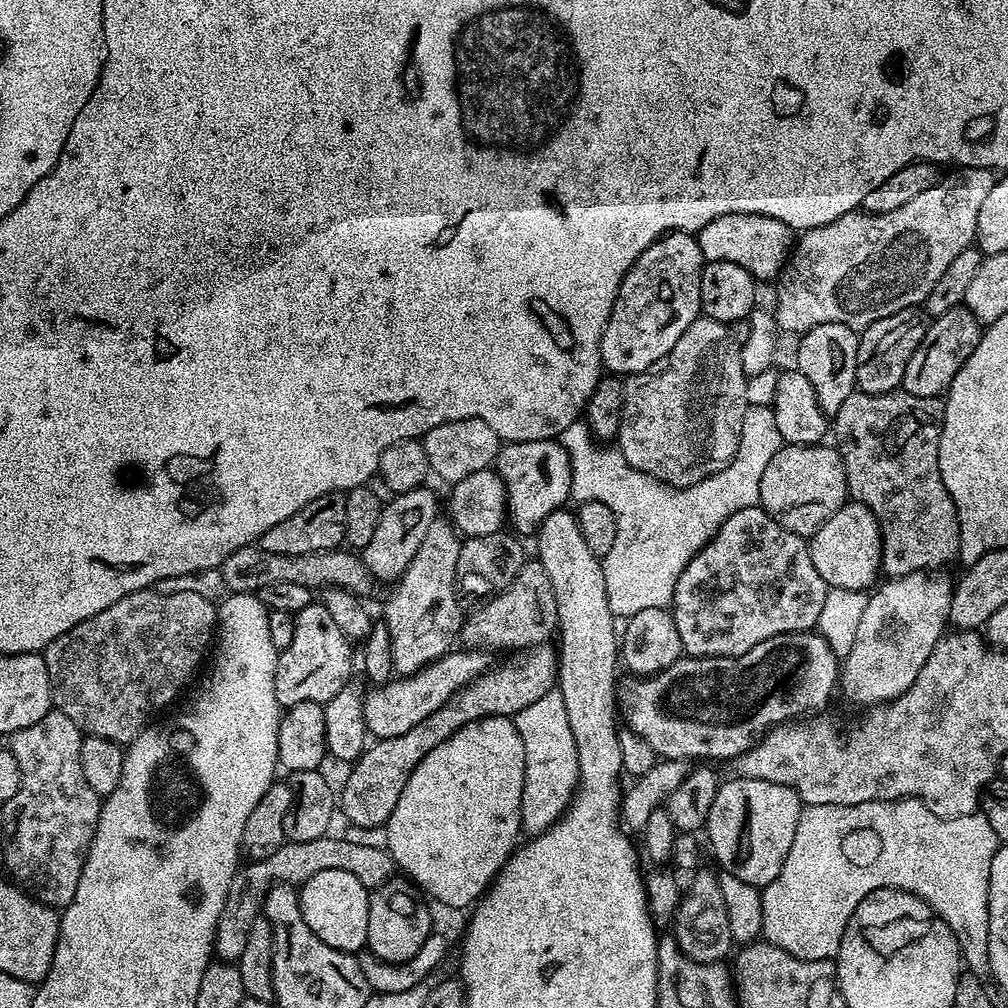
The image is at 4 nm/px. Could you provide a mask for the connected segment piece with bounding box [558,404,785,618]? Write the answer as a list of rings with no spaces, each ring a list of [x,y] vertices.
[[[749,404],[746,418],[742,418],[738,450],[731,462],[718,470],[718,474],[694,482],[694,486],[671,488],[642,470],[634,470],[619,447],[597,443],[583,419],[566,426],[558,439],[570,458],[571,499],[580,504],[602,502],[616,515],[618,534],[614,547],[602,558],[606,598],[616,618],[671,605],[679,575],[707,546],[722,522],[726,522],[730,514],[738,514],[738,510],[759,505],[762,473],[770,458],[785,445],[782,434],[778,434],[771,406]]]

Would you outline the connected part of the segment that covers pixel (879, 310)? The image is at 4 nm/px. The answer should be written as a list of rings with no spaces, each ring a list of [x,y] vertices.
[[[957,167],[949,172],[952,172],[949,176],[941,175],[933,188],[917,194],[911,202],[906,202],[906,206],[898,206],[898,210],[890,210],[888,214],[863,210],[847,212],[842,218],[834,218],[834,222],[826,222],[826,226],[799,233],[788,262],[774,284],[774,313],[779,331],[803,334],[823,324],[841,324],[863,330],[878,318],[923,305],[930,290],[934,290],[934,282],[942,278],[946,266],[950,266],[962,250],[973,247],[978,209],[997,182],[991,168]]]

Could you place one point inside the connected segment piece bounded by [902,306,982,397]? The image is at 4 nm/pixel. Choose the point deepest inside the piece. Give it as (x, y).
(950, 338)

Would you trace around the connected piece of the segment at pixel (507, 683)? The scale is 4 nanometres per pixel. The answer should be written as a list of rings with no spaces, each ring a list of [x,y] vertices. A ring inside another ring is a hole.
[[[537,646],[527,654],[516,654],[505,668],[489,667],[477,680],[471,680],[460,692],[456,692],[430,718],[422,718],[418,726],[406,730],[406,734],[398,734],[398,738],[377,739],[369,743],[358,760],[351,765],[352,773],[344,780],[344,789],[338,792],[338,808],[356,828],[376,828],[387,825],[390,814],[394,814],[394,806],[398,806],[398,798],[402,798],[402,790],[410,774],[434,750],[434,746],[442,746],[446,738],[458,734],[462,726],[487,716],[506,716],[515,718],[526,706],[538,702],[542,694],[550,691],[548,680],[555,681],[558,676],[558,656],[551,647]]]

